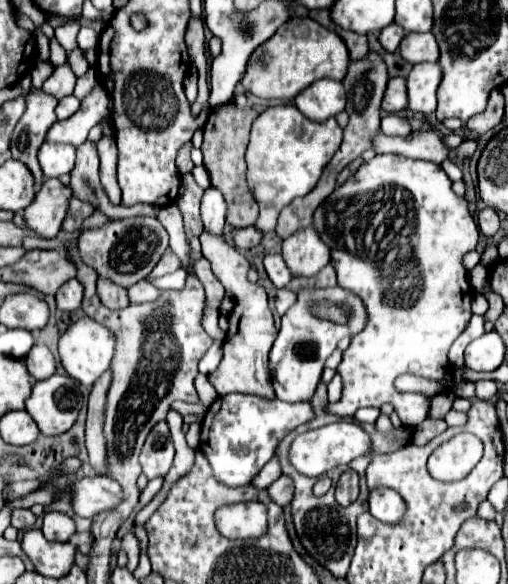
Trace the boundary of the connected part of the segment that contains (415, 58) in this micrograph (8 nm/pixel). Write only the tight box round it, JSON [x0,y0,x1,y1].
[399,32,439,62]

